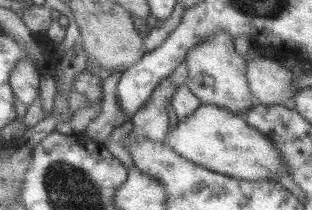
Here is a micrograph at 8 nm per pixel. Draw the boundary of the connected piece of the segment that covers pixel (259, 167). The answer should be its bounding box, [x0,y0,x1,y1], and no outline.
[167,105,287,180]

